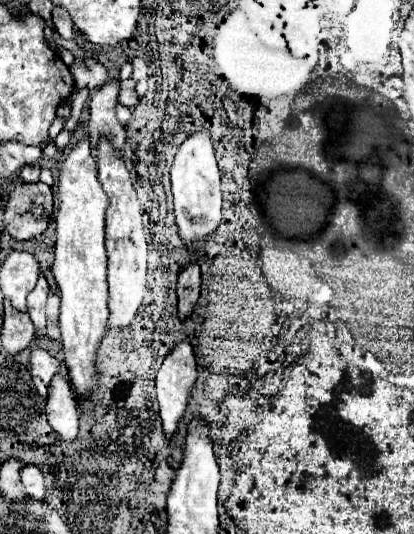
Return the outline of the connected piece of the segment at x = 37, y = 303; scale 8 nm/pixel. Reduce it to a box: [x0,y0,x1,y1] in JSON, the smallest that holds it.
[28,276,50,334]

